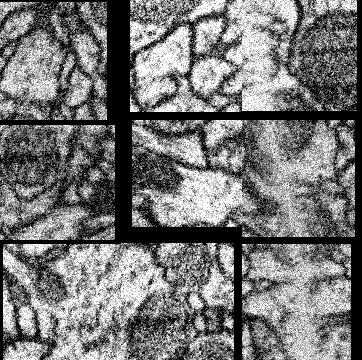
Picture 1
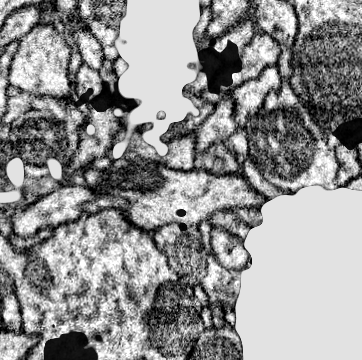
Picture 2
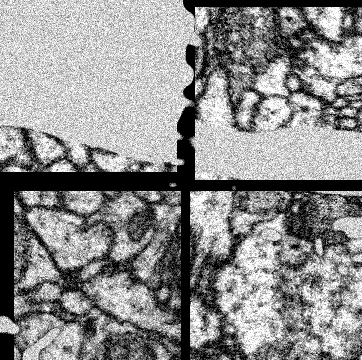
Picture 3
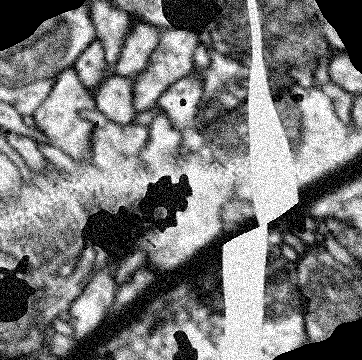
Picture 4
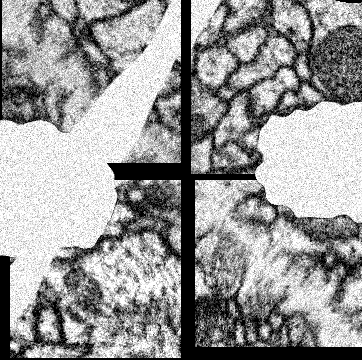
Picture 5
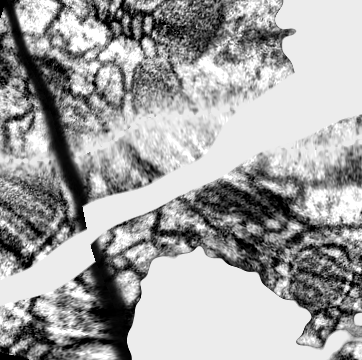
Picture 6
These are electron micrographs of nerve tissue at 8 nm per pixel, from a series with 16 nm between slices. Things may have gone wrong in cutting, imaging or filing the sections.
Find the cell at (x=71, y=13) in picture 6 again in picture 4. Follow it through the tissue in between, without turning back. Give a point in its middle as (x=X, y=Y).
(x=343, y=197)

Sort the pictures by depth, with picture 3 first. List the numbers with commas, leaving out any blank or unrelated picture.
3, 5, 2, 1, 6, 4

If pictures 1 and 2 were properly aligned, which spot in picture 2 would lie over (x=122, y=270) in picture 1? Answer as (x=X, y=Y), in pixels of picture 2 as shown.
(x=127, y=256)

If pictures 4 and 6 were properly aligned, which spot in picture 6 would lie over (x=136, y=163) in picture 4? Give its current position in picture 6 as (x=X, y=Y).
(x=160, y=237)

